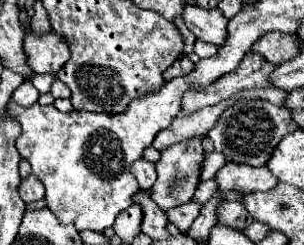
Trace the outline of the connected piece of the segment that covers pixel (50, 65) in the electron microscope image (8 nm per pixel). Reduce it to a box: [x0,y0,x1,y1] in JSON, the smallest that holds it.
[23,29,71,73]

